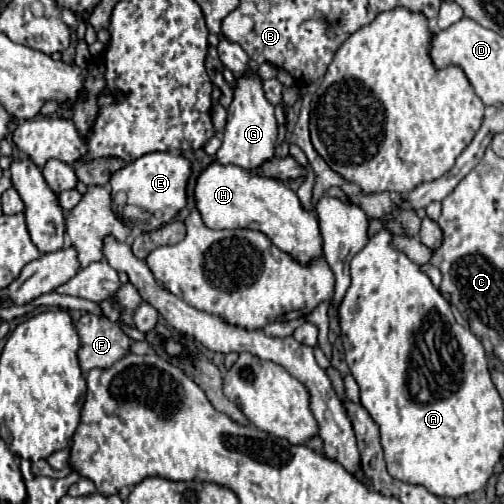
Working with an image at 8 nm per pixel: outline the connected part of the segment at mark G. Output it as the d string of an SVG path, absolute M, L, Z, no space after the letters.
M259 76L239 78L235 98L229 106L227 126L223 132L223 146L215 154L217 162L255 170L275 156L275 142L277 142L277 122L273 114L273 104L269 104L263 94L261 78Z

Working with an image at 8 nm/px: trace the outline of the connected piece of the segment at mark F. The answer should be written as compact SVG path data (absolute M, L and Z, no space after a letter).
M97 314L81 316L77 332L81 338L77 356L83 372L93 368L111 368L117 360L131 354L131 346L135 344L117 322Z

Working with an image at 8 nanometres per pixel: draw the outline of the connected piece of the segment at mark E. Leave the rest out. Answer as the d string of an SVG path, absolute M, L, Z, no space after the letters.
M151 152L127 164L123 170L115 172L109 184L113 192L125 190L129 196L129 204L141 206L151 214L163 212L163 222L169 222L187 204L189 176L191 176L191 162L179 152Z

